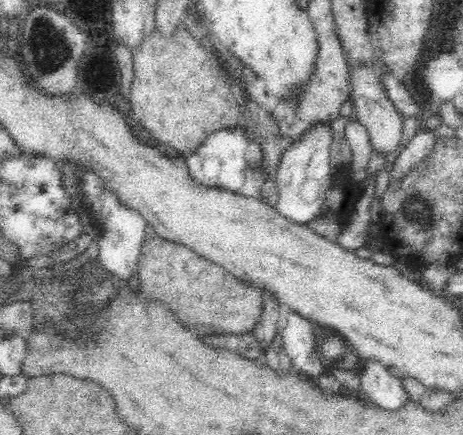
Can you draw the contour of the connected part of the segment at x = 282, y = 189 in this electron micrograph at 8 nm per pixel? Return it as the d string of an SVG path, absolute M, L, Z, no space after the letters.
M316 123L305 130L302 136L293 142L282 154L275 174L278 200L274 208L278 214L292 222L306 225L320 214L324 192L330 184L330 144L332 127Z

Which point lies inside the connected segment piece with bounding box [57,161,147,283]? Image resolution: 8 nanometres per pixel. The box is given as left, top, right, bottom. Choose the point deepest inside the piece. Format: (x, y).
(118, 231)

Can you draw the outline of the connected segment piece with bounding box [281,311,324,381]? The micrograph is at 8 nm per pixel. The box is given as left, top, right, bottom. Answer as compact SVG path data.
M298 312L288 314L288 323L281 332L282 344L296 372L315 379L324 372L320 356L316 352L313 322L304 319Z

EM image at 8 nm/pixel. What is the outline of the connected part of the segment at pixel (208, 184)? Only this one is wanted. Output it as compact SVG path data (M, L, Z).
M241 123L236 124L234 128L220 128L212 132L204 143L186 157L190 176L196 181L196 184L201 184L206 188L218 188L238 193L249 172L246 148L248 148L248 138Z

